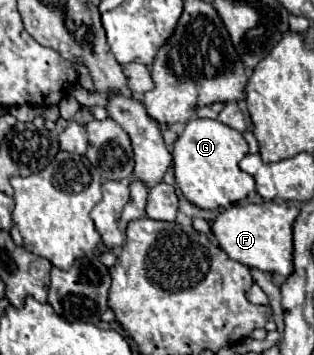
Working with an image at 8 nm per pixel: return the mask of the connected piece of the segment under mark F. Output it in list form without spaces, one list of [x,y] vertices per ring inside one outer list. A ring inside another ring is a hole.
[[[264,201],[260,205],[256,203],[238,202],[236,205],[230,205],[228,209],[224,209],[222,213],[218,213],[212,221],[212,235],[216,237],[218,241],[218,247],[234,261],[246,265],[246,267],[256,267],[260,271],[268,271],[268,273],[274,273],[274,275],[280,275],[280,277],[288,277],[292,271],[294,271],[294,265],[292,265],[292,223],[294,219],[298,217],[298,209],[290,209],[286,205],[280,205],[280,203],[274,203],[272,201]]]

